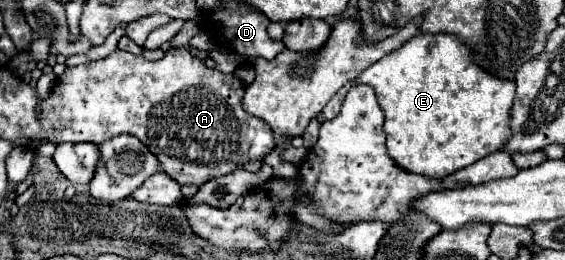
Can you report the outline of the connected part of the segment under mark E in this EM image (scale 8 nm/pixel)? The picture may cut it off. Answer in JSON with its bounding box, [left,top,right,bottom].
[353,34,515,178]

